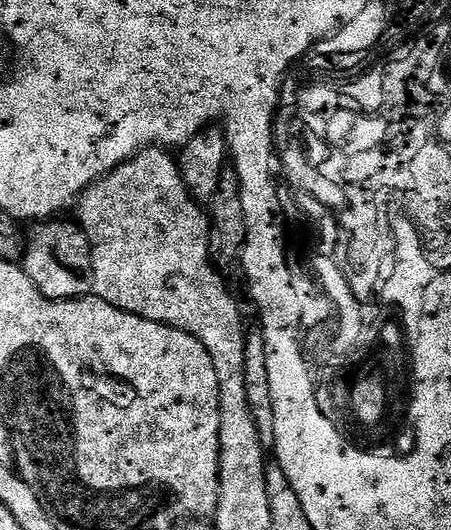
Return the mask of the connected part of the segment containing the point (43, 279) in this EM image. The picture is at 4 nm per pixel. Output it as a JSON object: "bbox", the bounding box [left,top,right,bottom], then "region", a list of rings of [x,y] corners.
{"bbox":[22,220,95,302],"region":[[[44,220],[26,234],[26,249],[22,260],[34,285],[54,302],[87,298],[95,291],[92,245],[75,221]]]}

